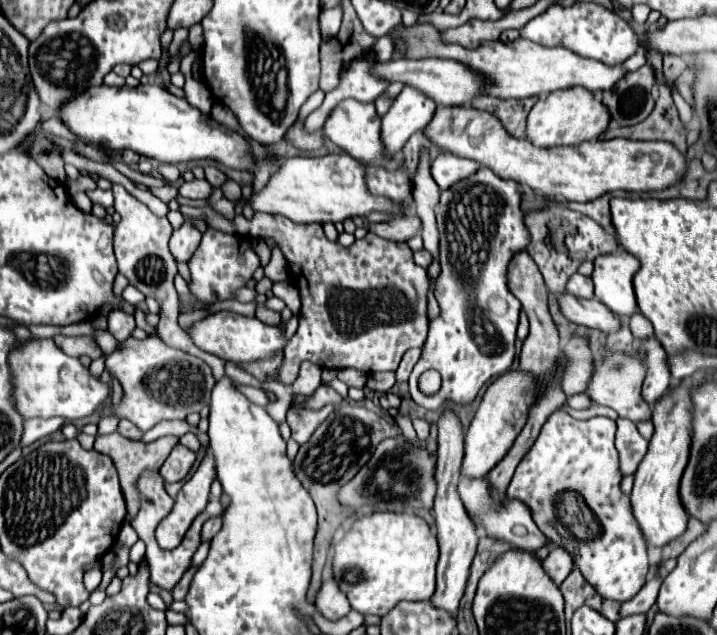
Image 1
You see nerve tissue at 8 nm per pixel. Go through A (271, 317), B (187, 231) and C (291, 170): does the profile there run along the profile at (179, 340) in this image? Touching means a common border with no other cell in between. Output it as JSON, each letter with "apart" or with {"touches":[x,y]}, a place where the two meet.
{"A":"apart","B":{"touches":[169,249]},"C":"apart"}

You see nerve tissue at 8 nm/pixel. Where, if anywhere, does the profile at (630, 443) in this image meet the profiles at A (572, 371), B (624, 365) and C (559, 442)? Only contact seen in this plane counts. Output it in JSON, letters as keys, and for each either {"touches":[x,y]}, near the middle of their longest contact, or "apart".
{"A":"apart","B":{"touches":[627,419]},"C":{"touches":[617,450]}}

